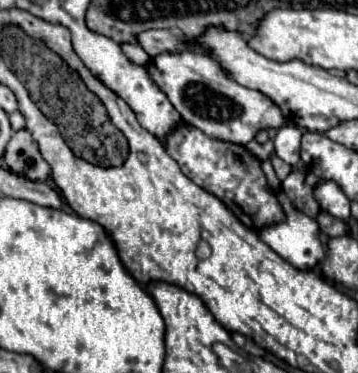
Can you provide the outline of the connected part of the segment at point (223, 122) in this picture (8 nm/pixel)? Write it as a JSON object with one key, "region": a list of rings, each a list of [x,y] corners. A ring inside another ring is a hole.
{"region":[[[185,49],[179,53],[161,53],[147,63],[149,77],[169,97],[187,125],[201,129],[211,139],[247,145],[261,129],[279,129],[285,119],[281,109],[261,91],[235,83],[211,55]]]}

